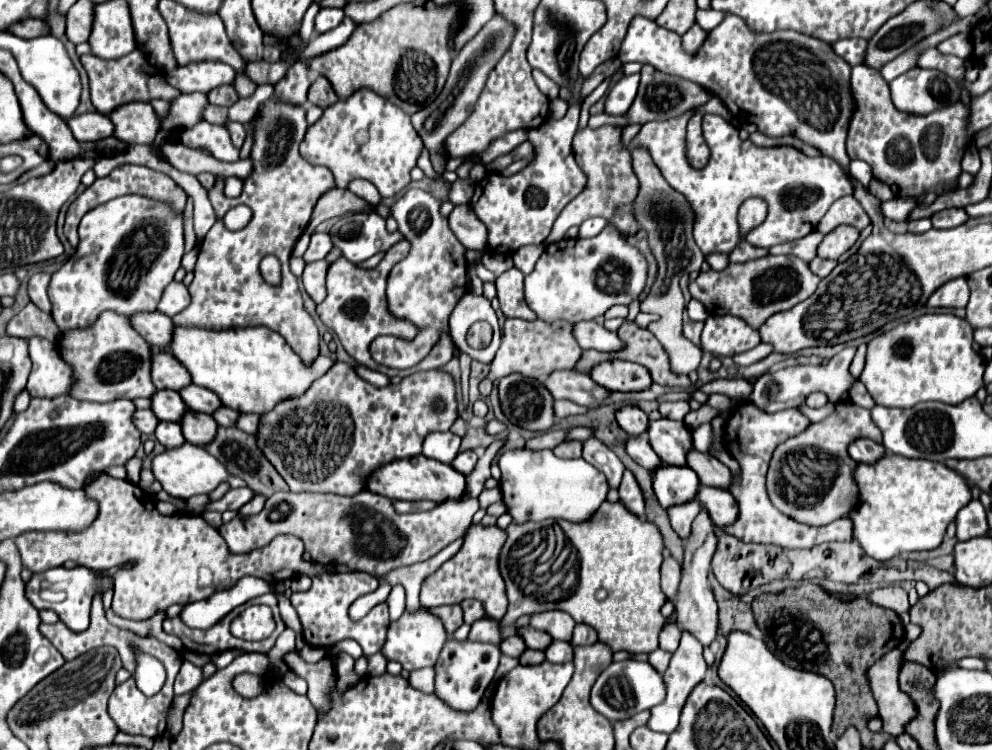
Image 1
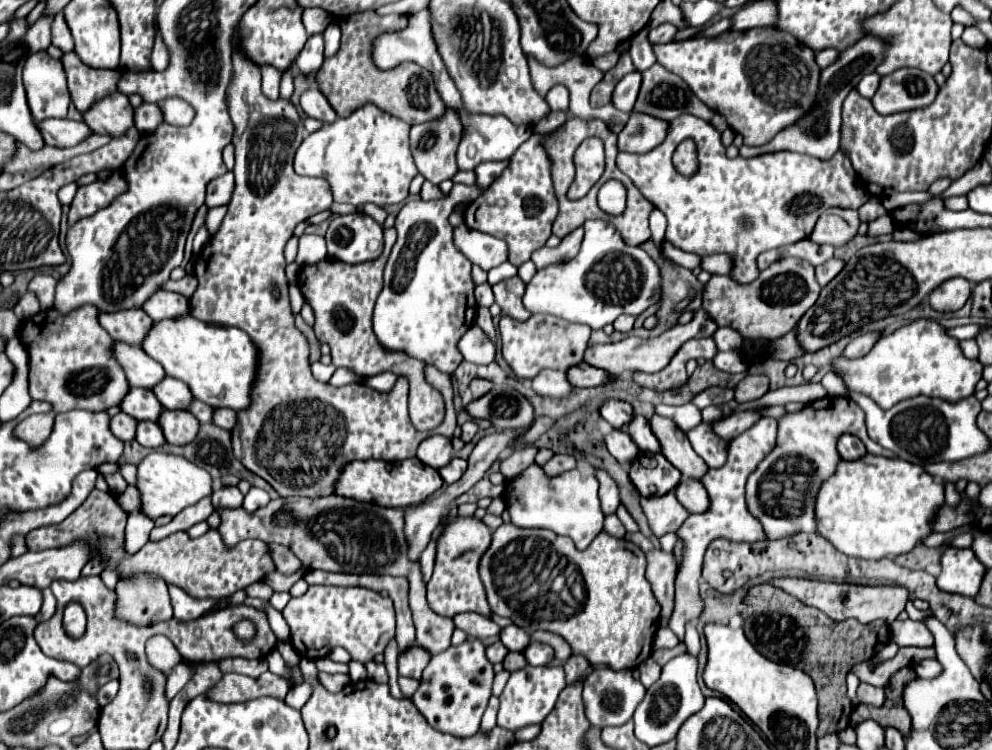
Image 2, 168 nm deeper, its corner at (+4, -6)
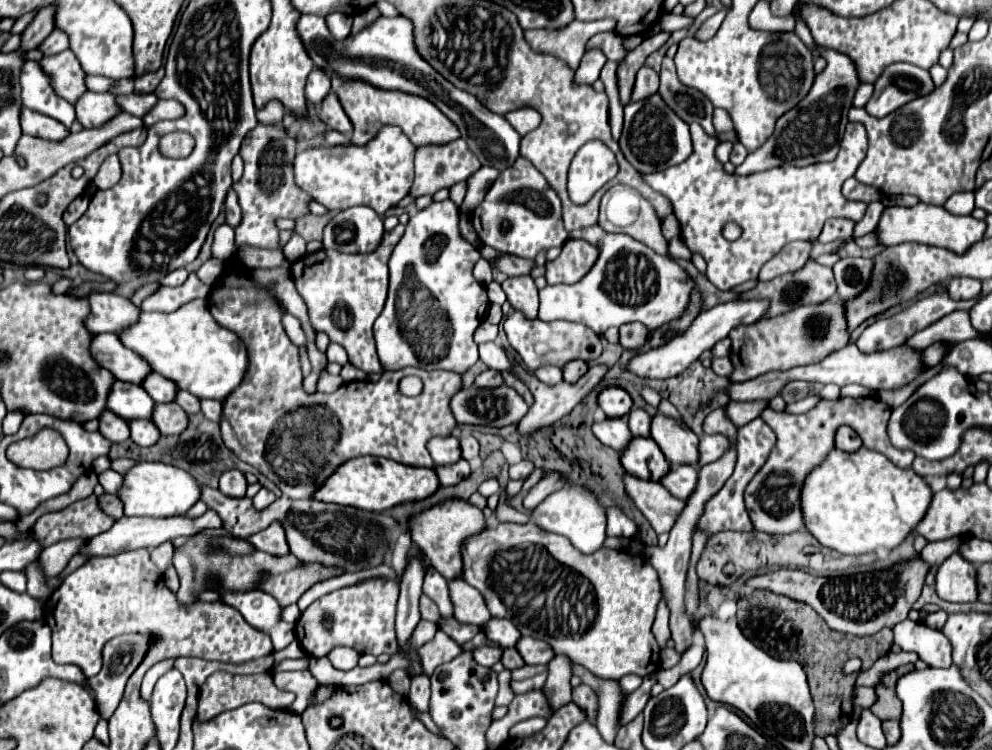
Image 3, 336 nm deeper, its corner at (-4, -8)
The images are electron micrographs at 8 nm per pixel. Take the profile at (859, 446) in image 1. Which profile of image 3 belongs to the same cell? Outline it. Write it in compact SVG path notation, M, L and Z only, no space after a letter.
M842 426L836 432L836 448L844 450L844 452L858 452L862 448L862 440L852 428Z

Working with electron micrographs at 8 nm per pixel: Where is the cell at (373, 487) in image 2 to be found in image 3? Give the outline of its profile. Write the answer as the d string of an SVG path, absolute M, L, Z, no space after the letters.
M358 456L344 462L330 480L324 482L324 488L316 492L316 500L334 502L364 510L388 510L406 502L426 500L440 488L440 480L434 468L416 468L406 464L396 464L392 460L376 458L376 456Z

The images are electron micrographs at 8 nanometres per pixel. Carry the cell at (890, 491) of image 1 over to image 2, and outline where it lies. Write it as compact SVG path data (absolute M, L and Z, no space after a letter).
M864 454L858 460L840 460L832 478L824 480L816 494L816 530L824 536L836 550L846 556L880 560L884 556L900 556L910 552L918 540L930 534L930 520L936 514L936 508L944 502L944 484L934 482L924 468L900 460L884 458L876 454Z

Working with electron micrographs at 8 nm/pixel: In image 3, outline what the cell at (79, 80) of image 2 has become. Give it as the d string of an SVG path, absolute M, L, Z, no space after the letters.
M64 50L54 56L44 56L40 60L40 66L44 66L46 72L50 72L56 94L60 94L60 98L68 100L70 104L76 104L82 98L82 94L88 92L86 72L82 70L72 50Z

